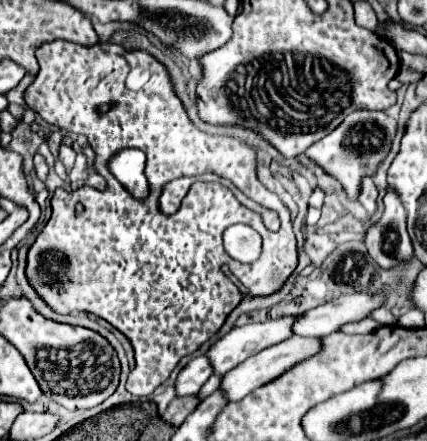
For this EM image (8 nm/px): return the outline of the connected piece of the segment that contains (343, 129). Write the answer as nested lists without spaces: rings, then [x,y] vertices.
[[[358,110],[346,116],[346,120],[336,130],[332,130],[328,136],[312,144],[304,154],[310,160],[314,160],[326,174],[330,174],[342,184],[348,200],[356,200],[362,178],[376,174],[380,162],[390,152],[394,136],[396,136],[396,120],[390,118],[386,112]]]

